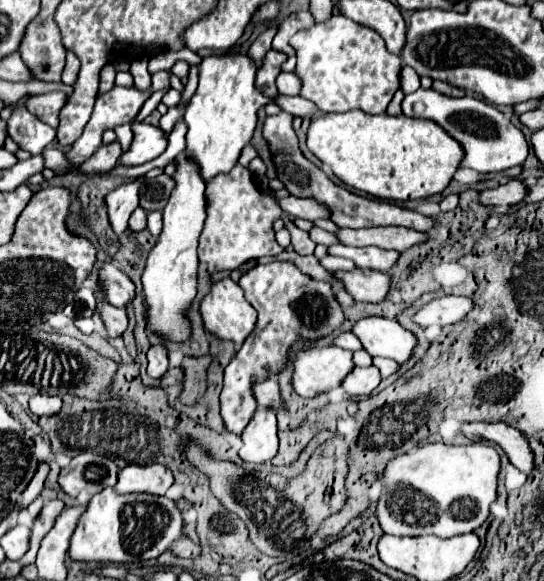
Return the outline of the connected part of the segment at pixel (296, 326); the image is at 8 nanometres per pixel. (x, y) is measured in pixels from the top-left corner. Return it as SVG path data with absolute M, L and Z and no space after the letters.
M274 260L268 264L258 264L250 272L242 274L238 284L244 290L246 300L256 308L258 322L244 346L226 366L220 402L226 430L242 436L246 424L258 408L254 386L286 368L290 362L290 346L294 342L314 342L336 332L344 324L344 310L328 282L312 280L292 262Z

